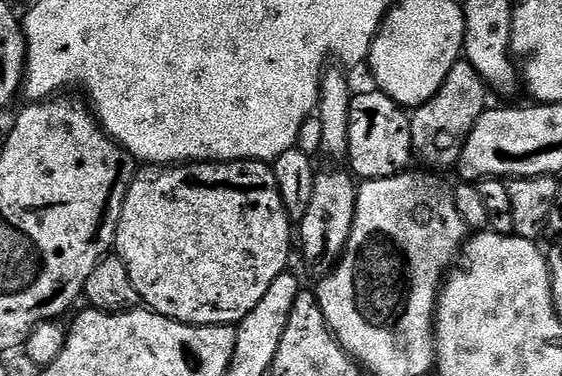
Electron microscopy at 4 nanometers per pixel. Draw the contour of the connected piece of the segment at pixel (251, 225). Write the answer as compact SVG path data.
M192 162L173 166L147 165L139 169L130 181L126 199L122 205L122 215L118 221L118 231L114 246L118 257L124 260L132 284L136 284L139 299L156 314L183 322L189 326L234 326L244 320L252 308L264 299L272 282L281 274L287 273L290 262L290 226L292 220L284 208L280 188L276 184L273 169L264 162Z

